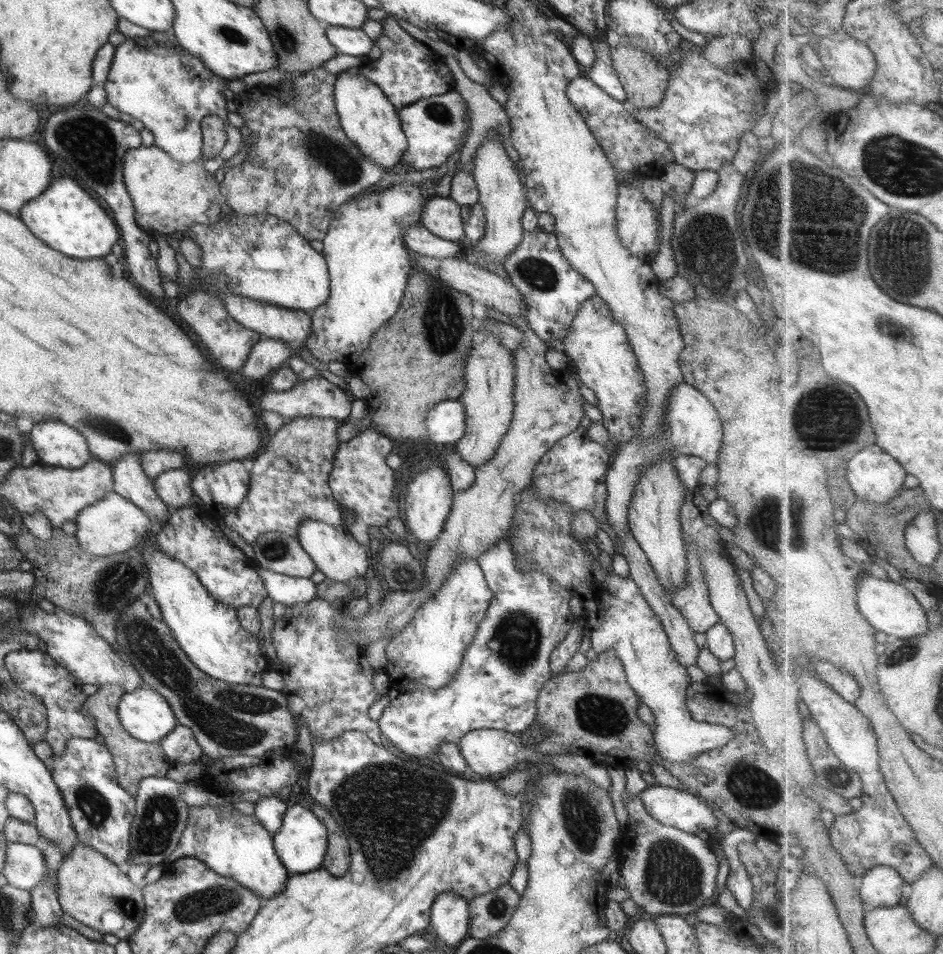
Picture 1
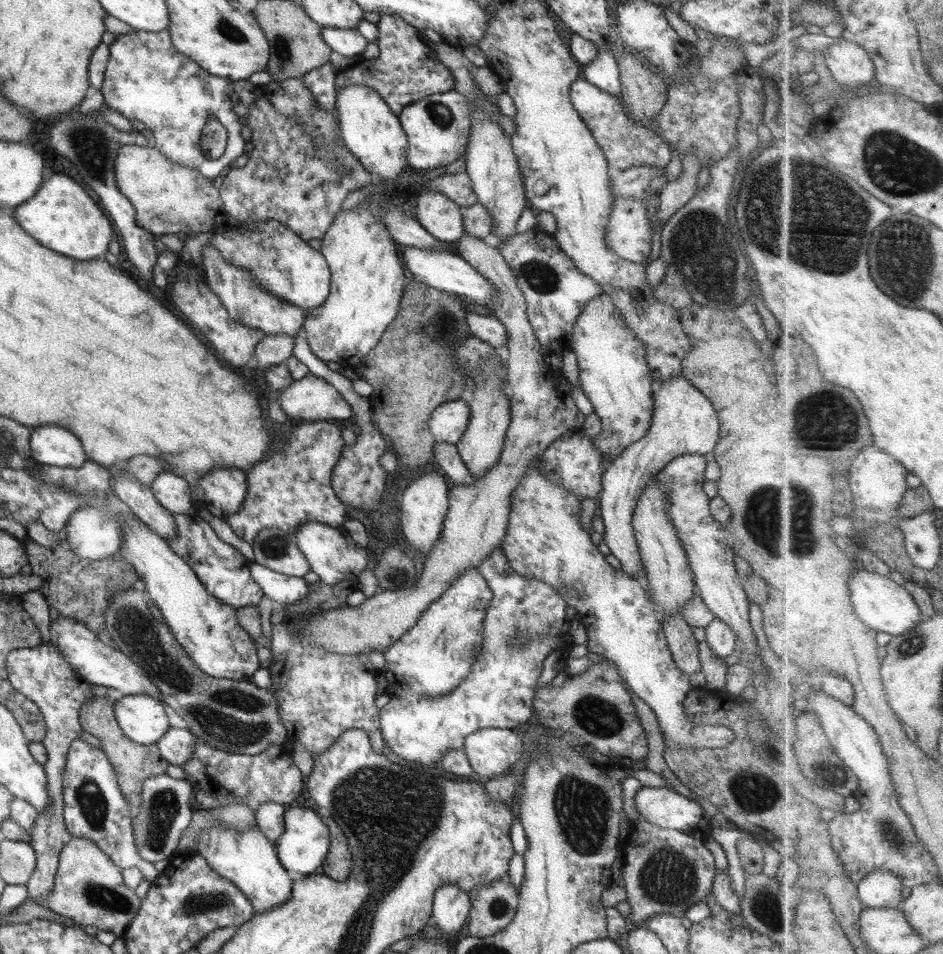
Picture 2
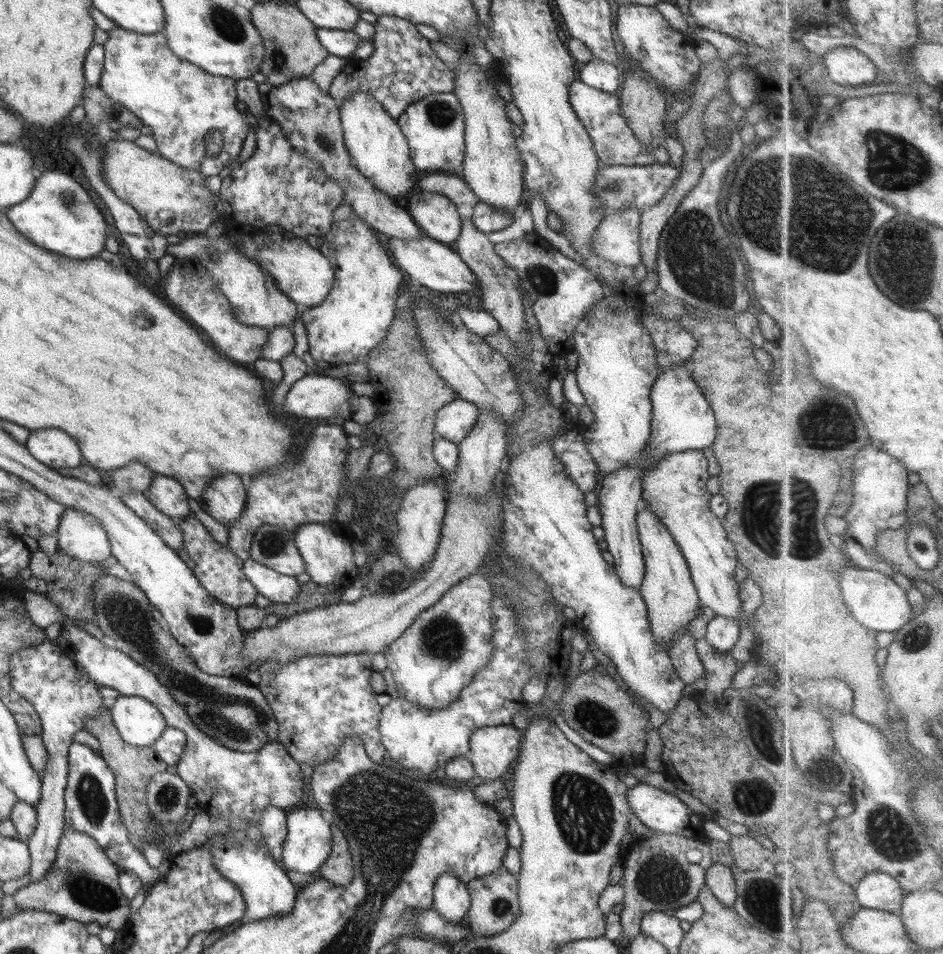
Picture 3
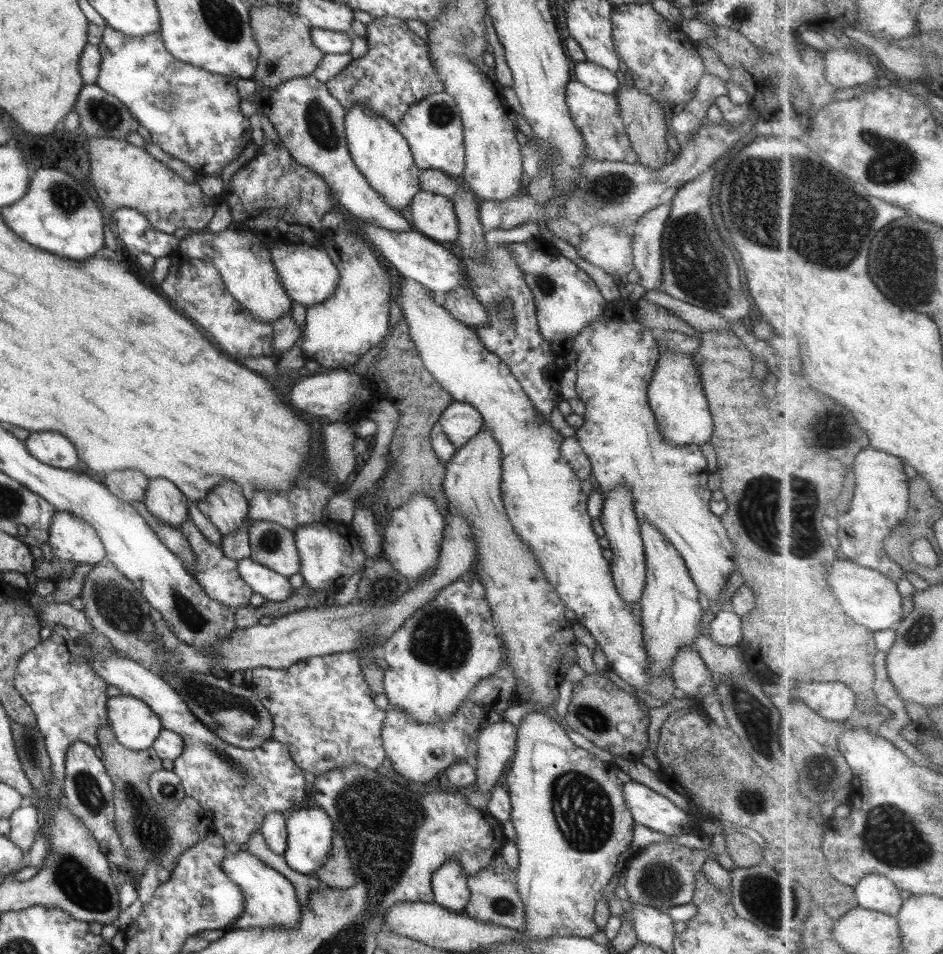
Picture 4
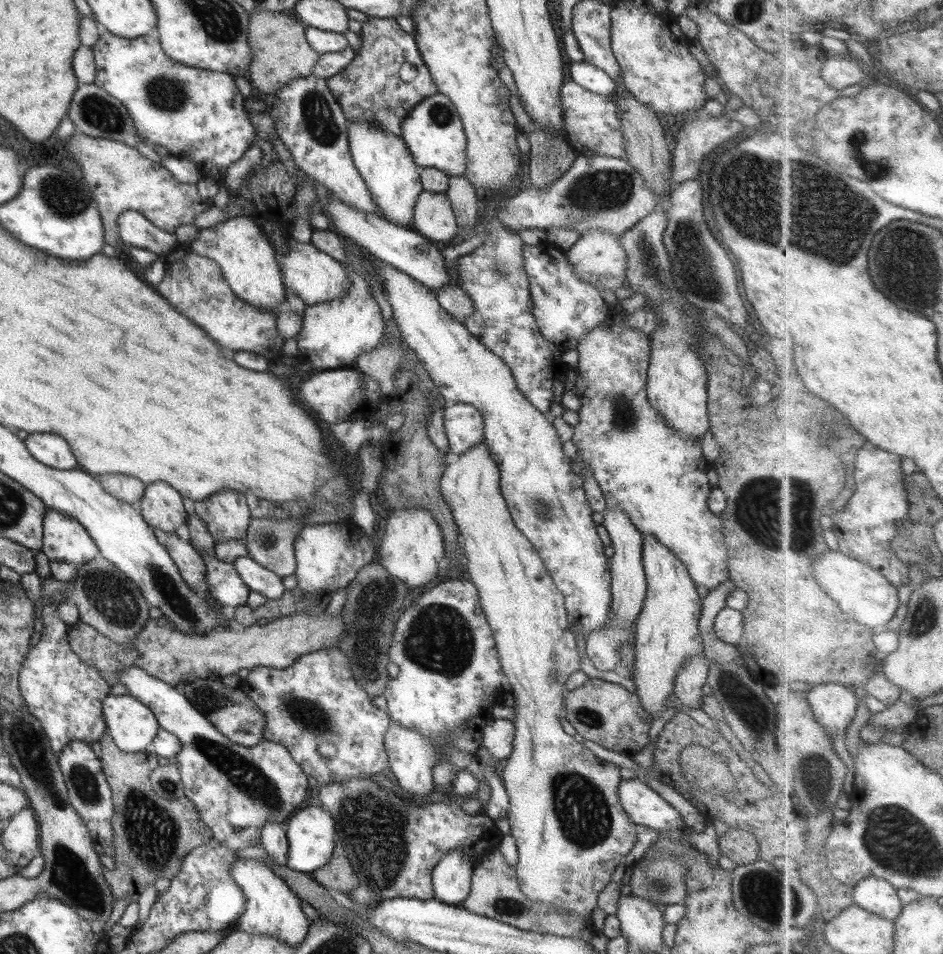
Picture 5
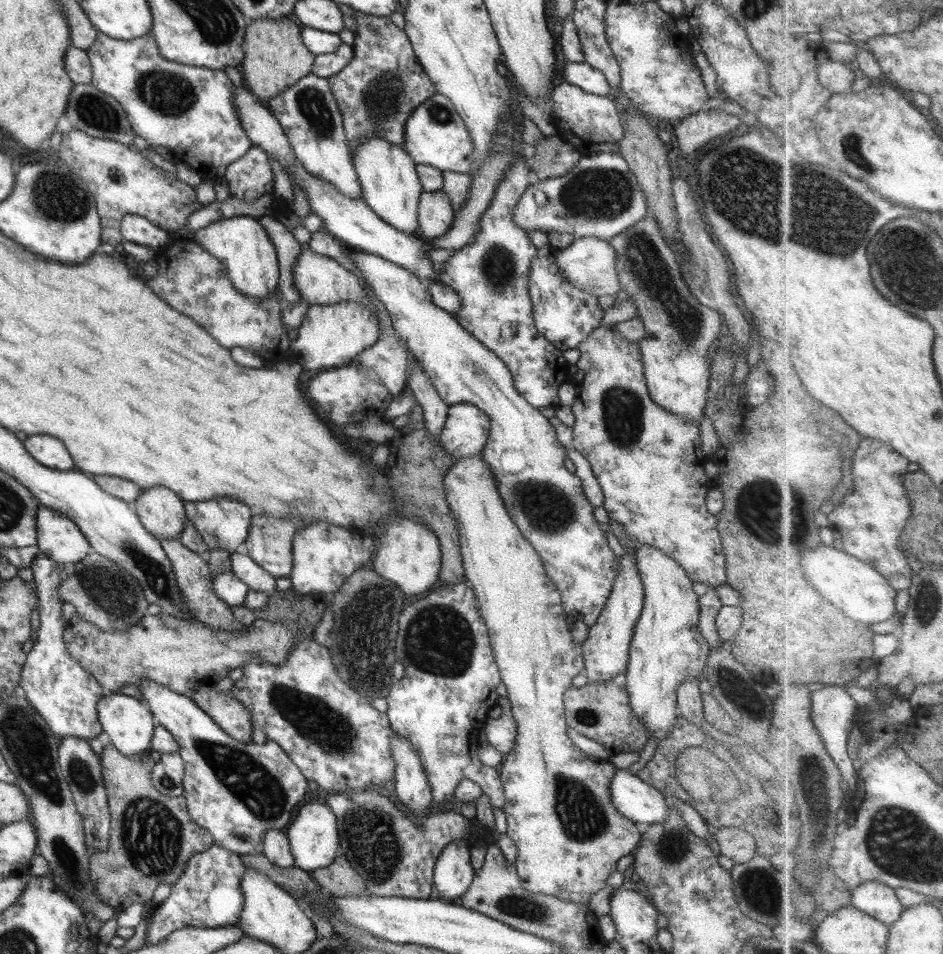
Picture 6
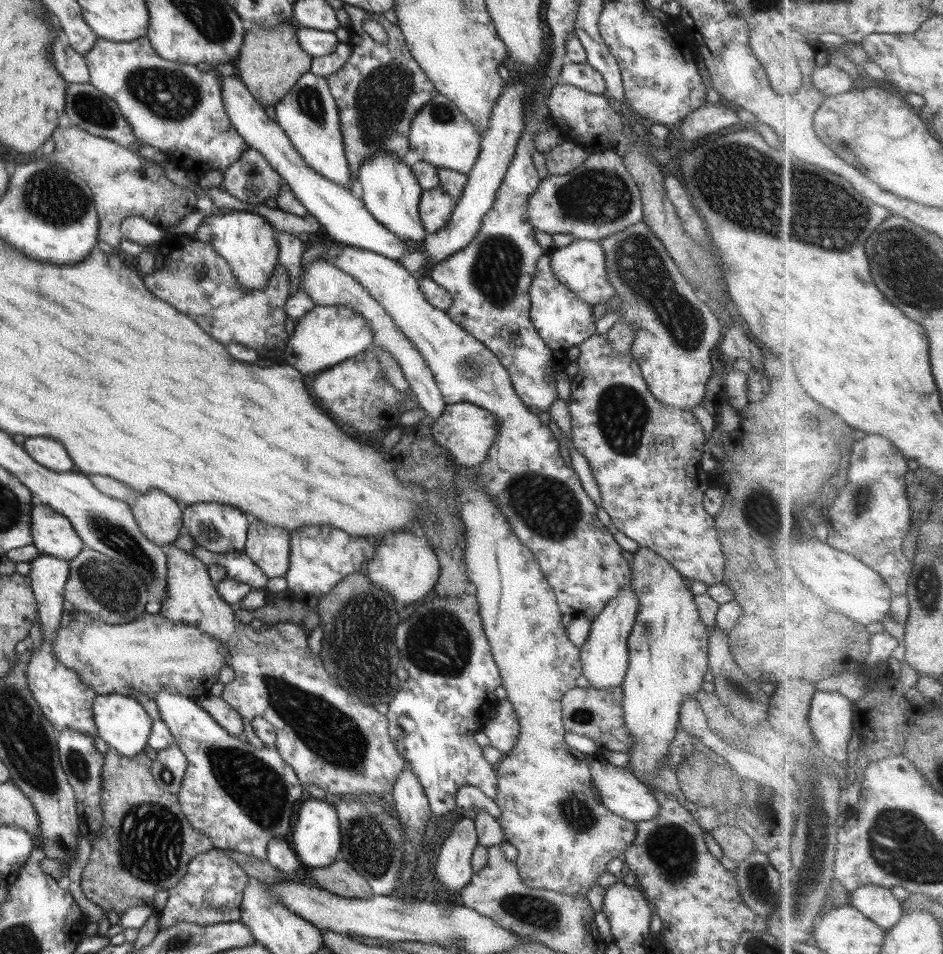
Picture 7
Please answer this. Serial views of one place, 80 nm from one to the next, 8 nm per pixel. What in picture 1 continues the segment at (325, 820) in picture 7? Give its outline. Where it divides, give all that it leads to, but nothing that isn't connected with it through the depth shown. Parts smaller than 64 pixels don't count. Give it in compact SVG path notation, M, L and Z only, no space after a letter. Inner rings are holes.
M291 801L283 816L282 827L274 833L273 846L278 859L286 867L287 874L308 874L312 870L320 869L327 852L328 832L320 818L312 813L312 810Z

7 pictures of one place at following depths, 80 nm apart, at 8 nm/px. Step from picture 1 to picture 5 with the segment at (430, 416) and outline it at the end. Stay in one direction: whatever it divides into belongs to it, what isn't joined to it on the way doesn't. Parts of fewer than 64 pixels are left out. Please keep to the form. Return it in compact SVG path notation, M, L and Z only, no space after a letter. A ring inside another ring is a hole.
M452 403L443 410L450 455L464 454L484 440L484 417L474 406Z

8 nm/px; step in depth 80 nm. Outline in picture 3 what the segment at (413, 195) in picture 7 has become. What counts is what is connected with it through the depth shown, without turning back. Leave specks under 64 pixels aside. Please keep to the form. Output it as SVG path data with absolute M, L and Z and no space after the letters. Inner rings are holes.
M355 92L346 100L340 101L340 104L343 141L356 168L374 188L386 194L393 202L404 204L413 189L418 189L417 168L411 159L409 144L399 122L394 120L373 96L365 92Z

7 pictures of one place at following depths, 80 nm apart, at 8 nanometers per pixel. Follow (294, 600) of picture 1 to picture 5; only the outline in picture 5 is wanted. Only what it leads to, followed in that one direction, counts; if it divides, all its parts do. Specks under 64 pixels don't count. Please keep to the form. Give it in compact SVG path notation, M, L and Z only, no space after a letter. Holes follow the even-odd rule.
M249 555L238 557L233 563L236 572L250 590L259 592L267 599L279 599L285 593L282 576L260 566Z

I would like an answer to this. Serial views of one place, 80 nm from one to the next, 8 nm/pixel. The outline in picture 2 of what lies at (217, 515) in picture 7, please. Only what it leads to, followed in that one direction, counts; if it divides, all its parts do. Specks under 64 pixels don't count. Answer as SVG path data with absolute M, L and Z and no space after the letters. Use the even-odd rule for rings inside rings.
M236 467L215 469L204 475L195 489L201 503L216 513L222 510L222 518L228 518L243 506L247 479L244 471Z

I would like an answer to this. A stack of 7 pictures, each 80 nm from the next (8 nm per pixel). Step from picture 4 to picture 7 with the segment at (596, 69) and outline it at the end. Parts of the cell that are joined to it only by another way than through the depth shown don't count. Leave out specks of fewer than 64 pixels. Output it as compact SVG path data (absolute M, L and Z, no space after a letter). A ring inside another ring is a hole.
M566 61L558 80L560 83L577 86L592 94L602 95L605 92L605 80L603 76L586 62L576 64Z

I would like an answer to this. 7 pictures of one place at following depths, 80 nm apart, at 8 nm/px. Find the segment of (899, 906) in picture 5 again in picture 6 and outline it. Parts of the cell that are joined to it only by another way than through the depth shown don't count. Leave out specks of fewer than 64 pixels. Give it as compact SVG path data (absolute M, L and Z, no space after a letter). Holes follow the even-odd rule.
M879 881L863 883L854 890L853 904L886 924L896 924L905 913L904 904L892 886Z

